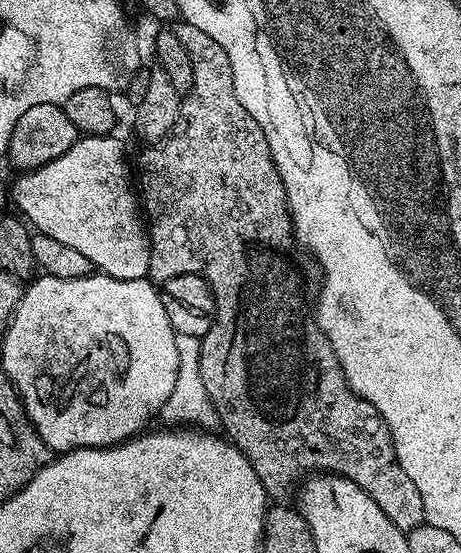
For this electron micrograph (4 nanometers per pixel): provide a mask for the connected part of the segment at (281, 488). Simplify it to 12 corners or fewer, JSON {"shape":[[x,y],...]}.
{"shape":[[188,21],[172,132],[137,159],[148,278],[203,277],[199,377],[270,500],[355,481],[425,522],[319,329],[223,45]]}

